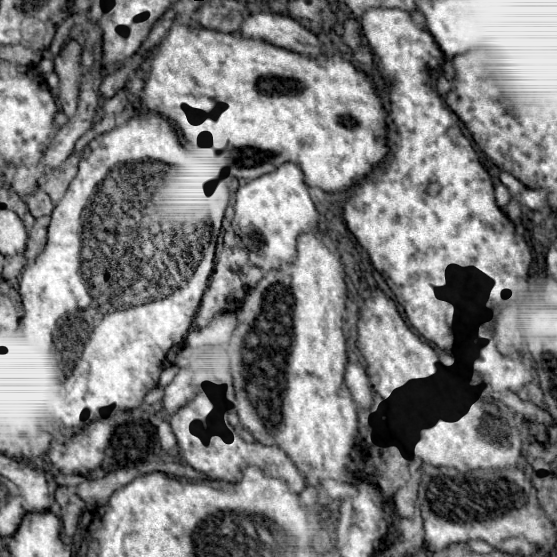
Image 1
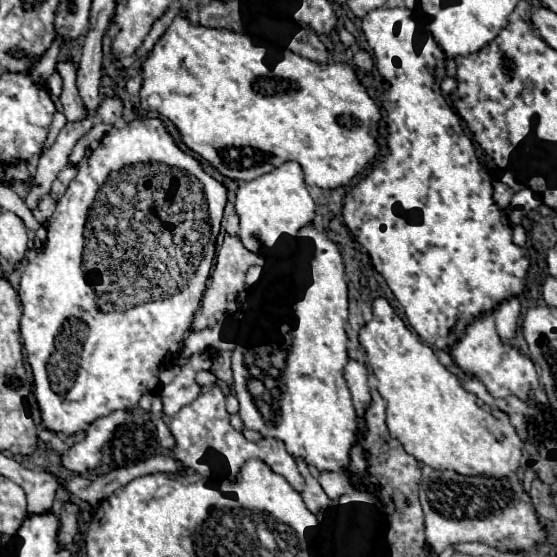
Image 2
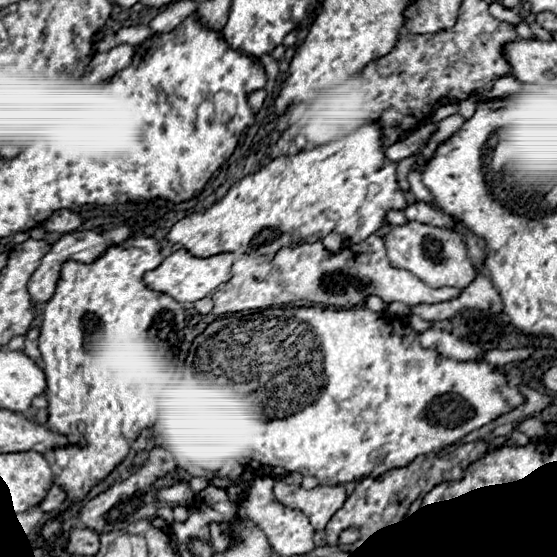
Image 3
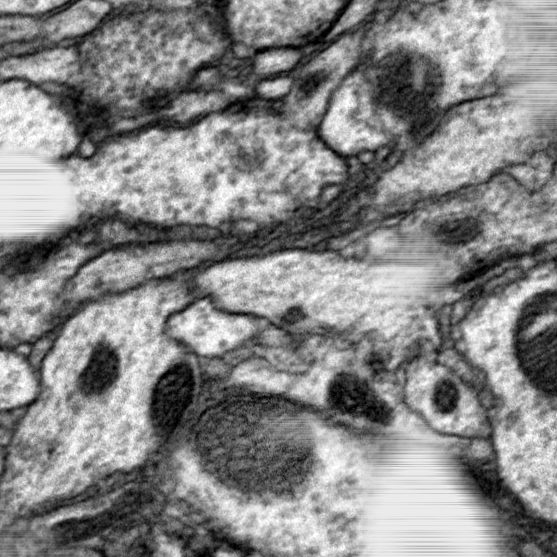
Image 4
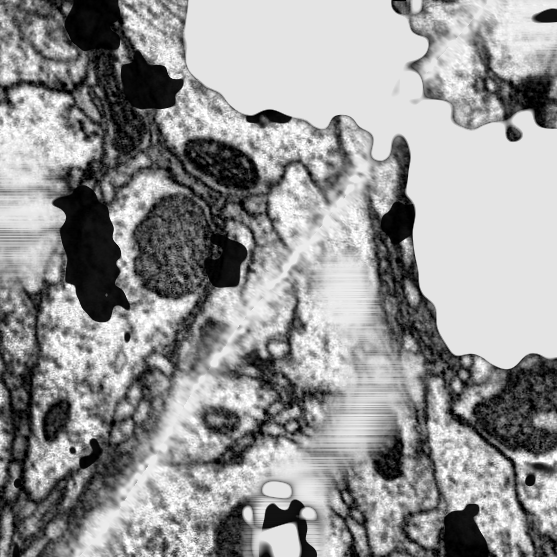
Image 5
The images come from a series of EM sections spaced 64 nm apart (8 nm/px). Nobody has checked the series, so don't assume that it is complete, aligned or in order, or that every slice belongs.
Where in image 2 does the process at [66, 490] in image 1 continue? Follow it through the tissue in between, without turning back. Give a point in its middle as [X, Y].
[69, 513]

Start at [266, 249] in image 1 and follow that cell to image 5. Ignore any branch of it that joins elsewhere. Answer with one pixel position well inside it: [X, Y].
[291, 205]

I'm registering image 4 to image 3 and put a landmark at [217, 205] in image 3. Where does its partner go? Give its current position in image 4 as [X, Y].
[258, 261]

